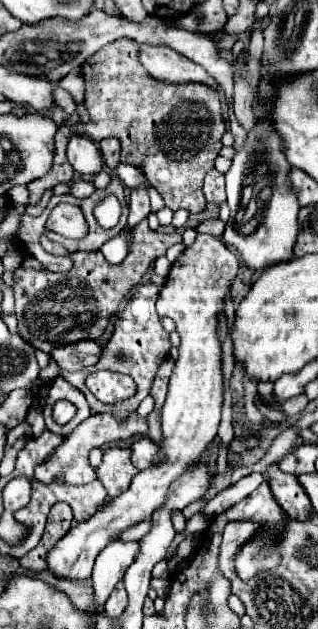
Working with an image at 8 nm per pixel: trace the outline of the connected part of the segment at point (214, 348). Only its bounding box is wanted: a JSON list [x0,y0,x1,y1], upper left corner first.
[48,234,238,580]

